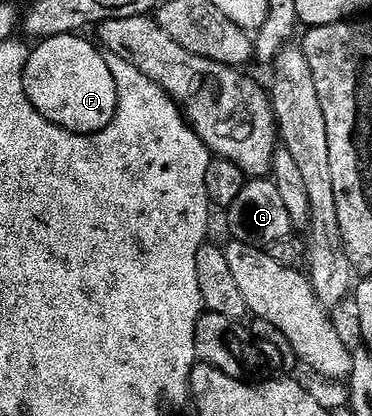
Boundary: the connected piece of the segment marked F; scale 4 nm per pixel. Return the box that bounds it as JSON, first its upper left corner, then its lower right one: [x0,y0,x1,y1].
[24,34,118,135]

